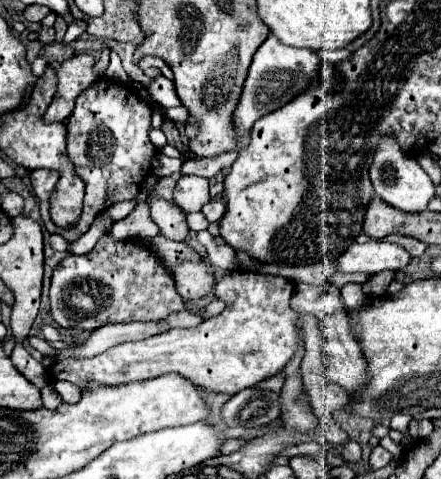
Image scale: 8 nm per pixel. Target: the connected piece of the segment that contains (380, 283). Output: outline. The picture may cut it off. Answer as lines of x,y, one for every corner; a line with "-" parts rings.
381,272
381,274
375,274
369,282
363,284
363,292
365,296
375,296
375,294
383,294
387,290
387,286
391,284
391,280
395,278
395,272

